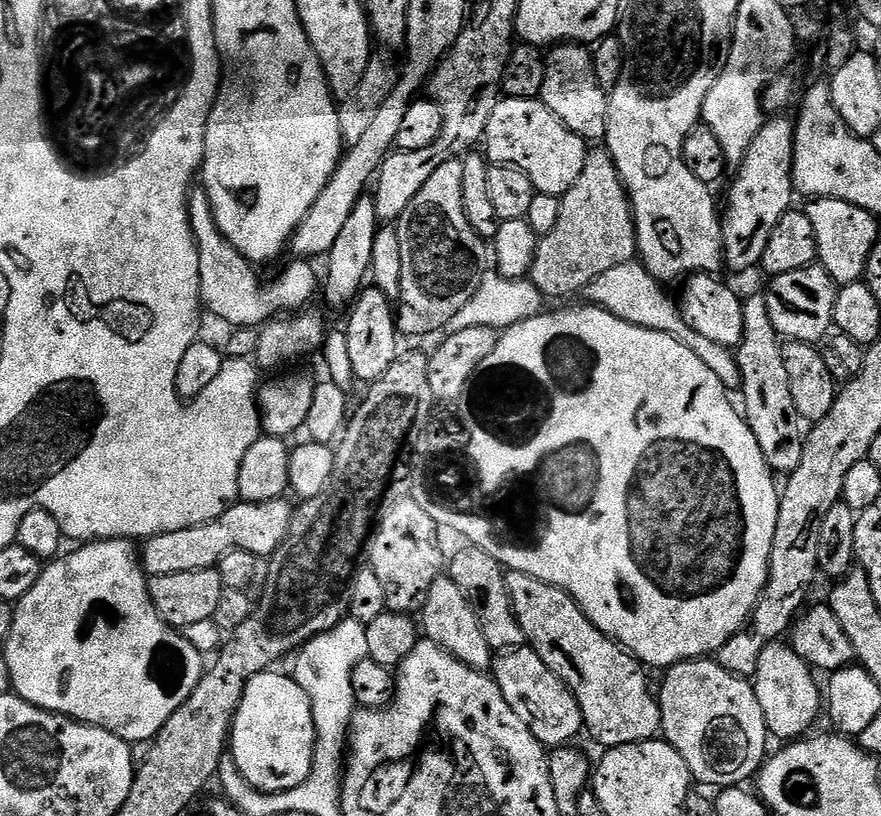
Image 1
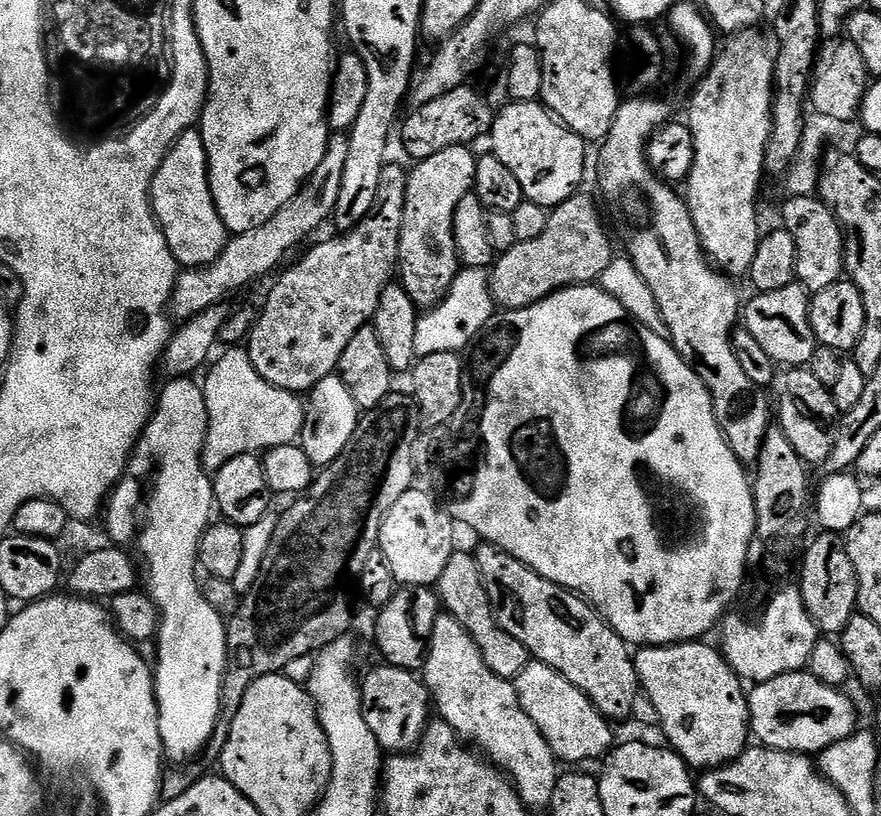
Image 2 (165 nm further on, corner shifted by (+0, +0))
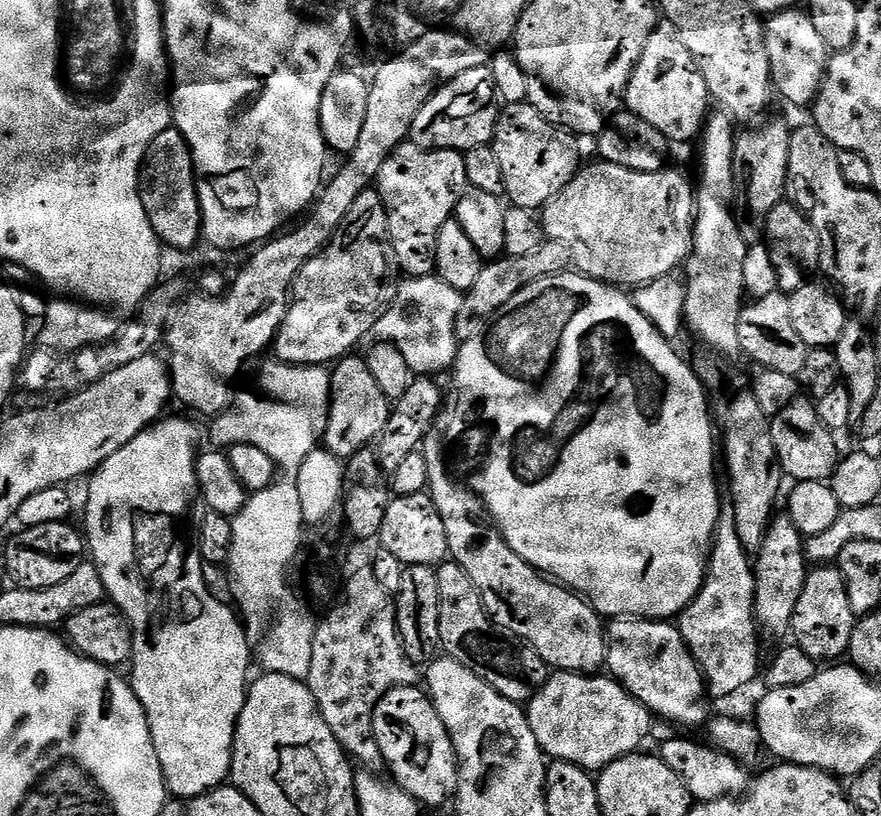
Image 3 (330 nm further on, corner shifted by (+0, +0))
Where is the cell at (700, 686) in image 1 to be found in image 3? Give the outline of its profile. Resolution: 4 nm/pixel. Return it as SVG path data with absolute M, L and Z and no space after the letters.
M616 618L607 625L606 635L606 668L611 679L618 681L638 703L659 719L667 720L681 729L707 725L710 713L708 704L704 701L704 674L675 623Z

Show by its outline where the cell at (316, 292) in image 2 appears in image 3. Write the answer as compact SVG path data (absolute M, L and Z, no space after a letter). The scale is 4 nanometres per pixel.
M369 190L358 194L358 202L350 206L350 214L346 214L334 238L296 275L288 313L274 341L275 359L282 364L297 366L332 366L343 360L364 335L367 337L371 333L372 327L392 306L401 279L400 263L388 237L386 206L379 192Z

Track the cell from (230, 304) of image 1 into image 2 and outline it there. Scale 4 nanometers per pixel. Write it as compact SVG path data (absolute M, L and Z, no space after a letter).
M188 128L168 149L159 170L155 172L149 196L152 212L177 265L200 268L217 260L218 254L228 244L230 233L213 202L205 143L199 129Z

